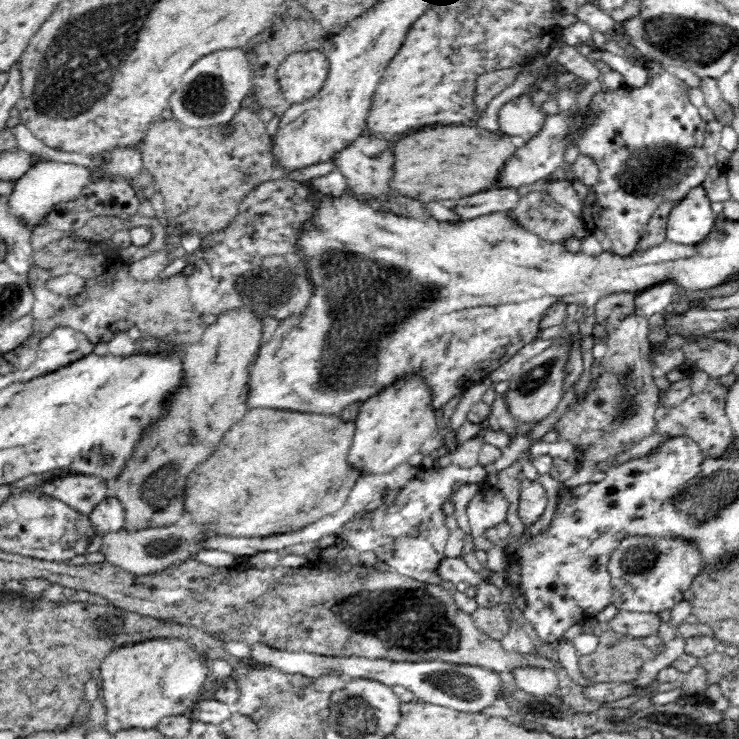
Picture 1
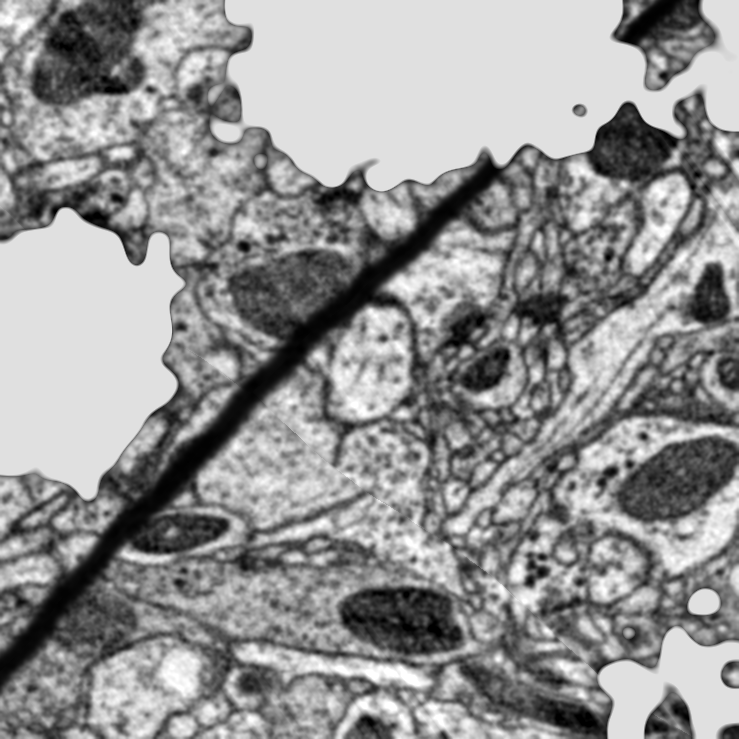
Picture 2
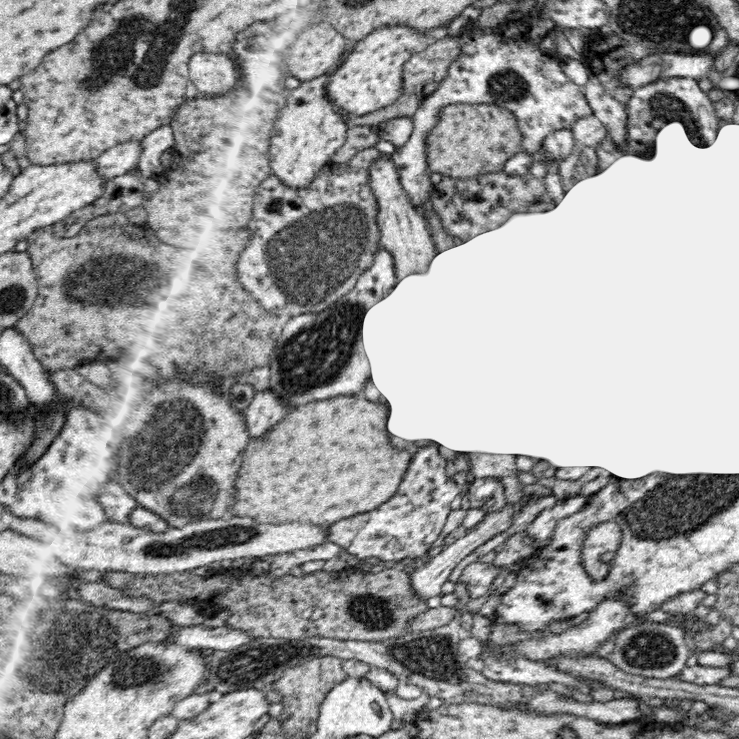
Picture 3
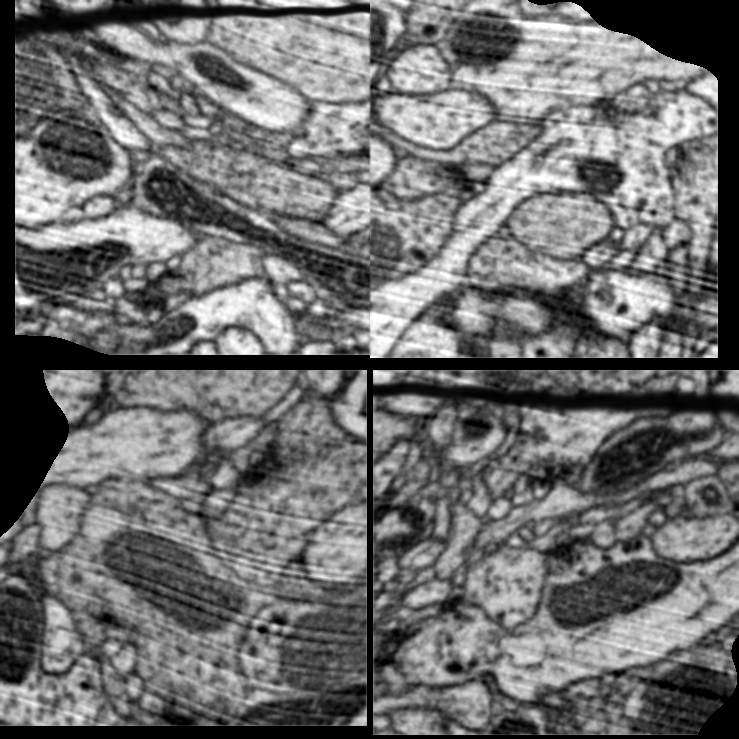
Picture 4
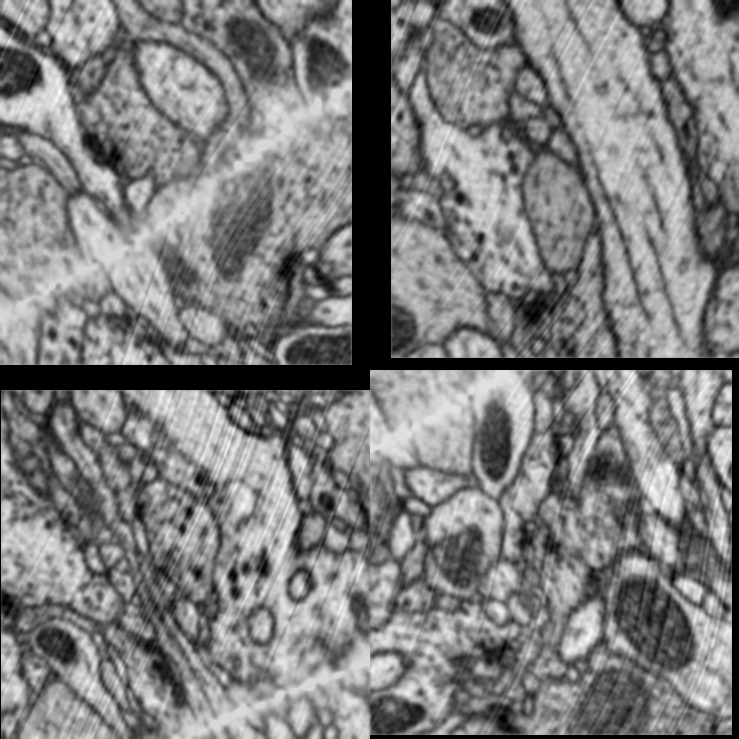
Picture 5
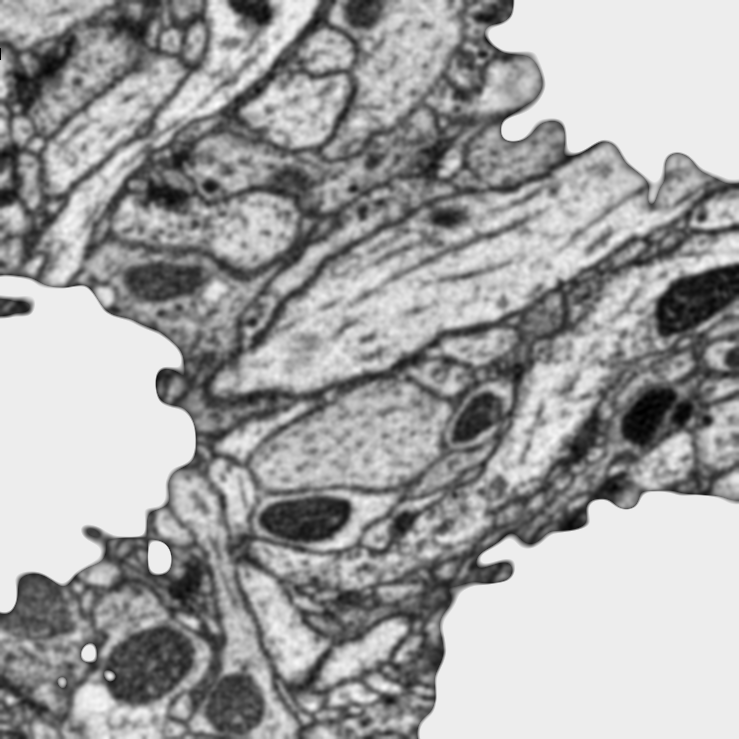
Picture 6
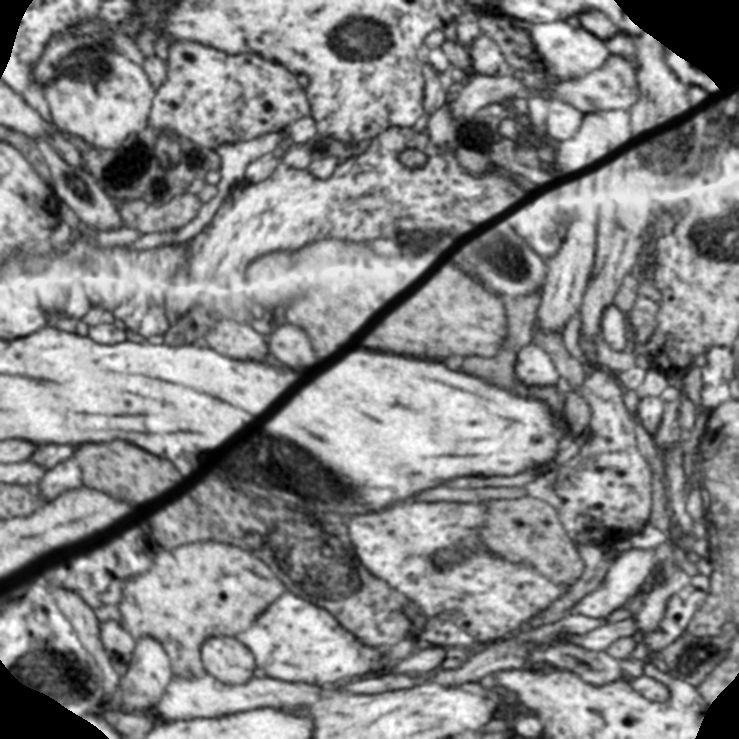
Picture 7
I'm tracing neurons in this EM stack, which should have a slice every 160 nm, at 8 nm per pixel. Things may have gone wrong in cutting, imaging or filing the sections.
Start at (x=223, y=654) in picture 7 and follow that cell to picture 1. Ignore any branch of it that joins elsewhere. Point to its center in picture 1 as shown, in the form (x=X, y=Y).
(x=301, y=76)

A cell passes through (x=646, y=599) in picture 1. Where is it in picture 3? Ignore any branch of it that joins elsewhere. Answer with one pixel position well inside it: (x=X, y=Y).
(x=612, y=616)

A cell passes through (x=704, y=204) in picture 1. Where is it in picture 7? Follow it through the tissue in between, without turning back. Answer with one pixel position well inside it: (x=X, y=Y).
(x=8, y=317)

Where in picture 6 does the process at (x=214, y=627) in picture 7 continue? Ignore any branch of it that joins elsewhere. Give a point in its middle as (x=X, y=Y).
(x=405, y=40)

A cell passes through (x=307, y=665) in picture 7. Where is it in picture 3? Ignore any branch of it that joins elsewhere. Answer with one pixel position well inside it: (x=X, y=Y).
(x=371, y=77)

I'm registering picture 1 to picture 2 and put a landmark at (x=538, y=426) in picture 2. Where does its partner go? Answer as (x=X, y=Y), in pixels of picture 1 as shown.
(x=564, y=448)

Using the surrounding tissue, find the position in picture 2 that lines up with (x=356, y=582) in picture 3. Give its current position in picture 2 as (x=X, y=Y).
(x=366, y=585)

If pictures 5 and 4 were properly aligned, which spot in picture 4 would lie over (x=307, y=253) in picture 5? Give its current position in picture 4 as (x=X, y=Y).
(x=134, y=643)

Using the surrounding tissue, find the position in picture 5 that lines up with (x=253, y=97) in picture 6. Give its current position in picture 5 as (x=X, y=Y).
(x=63, y=79)

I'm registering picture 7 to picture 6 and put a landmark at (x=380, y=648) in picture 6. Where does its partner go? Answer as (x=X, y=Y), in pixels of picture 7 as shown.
(x=509, y=128)

